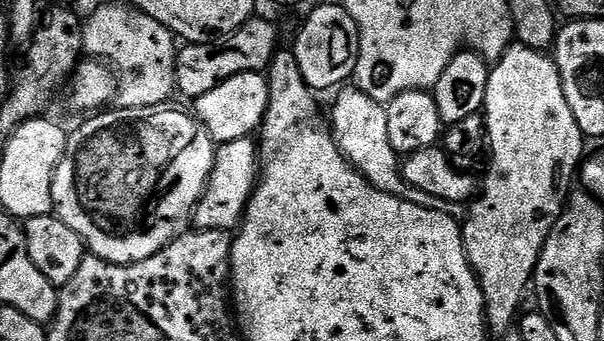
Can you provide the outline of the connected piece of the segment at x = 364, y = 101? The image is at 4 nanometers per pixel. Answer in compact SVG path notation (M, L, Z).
M356 86L342 87L337 94L338 96L333 100L333 124L331 123L333 140L342 154L352 162L354 168L364 174L365 180L379 190L383 190L383 194L391 194L400 200L412 202L423 210L447 214L447 218L455 218L458 222L464 221L467 215L466 205L443 202L443 198L431 198L431 194L423 194L423 190L415 190L415 186L411 186L401 177L399 154L387 138L386 105L371 98L362 88Z

